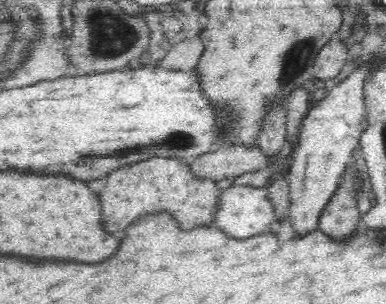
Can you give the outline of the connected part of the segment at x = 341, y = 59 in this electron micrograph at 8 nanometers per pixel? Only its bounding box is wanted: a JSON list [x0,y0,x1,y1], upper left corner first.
[312,37,347,81]

